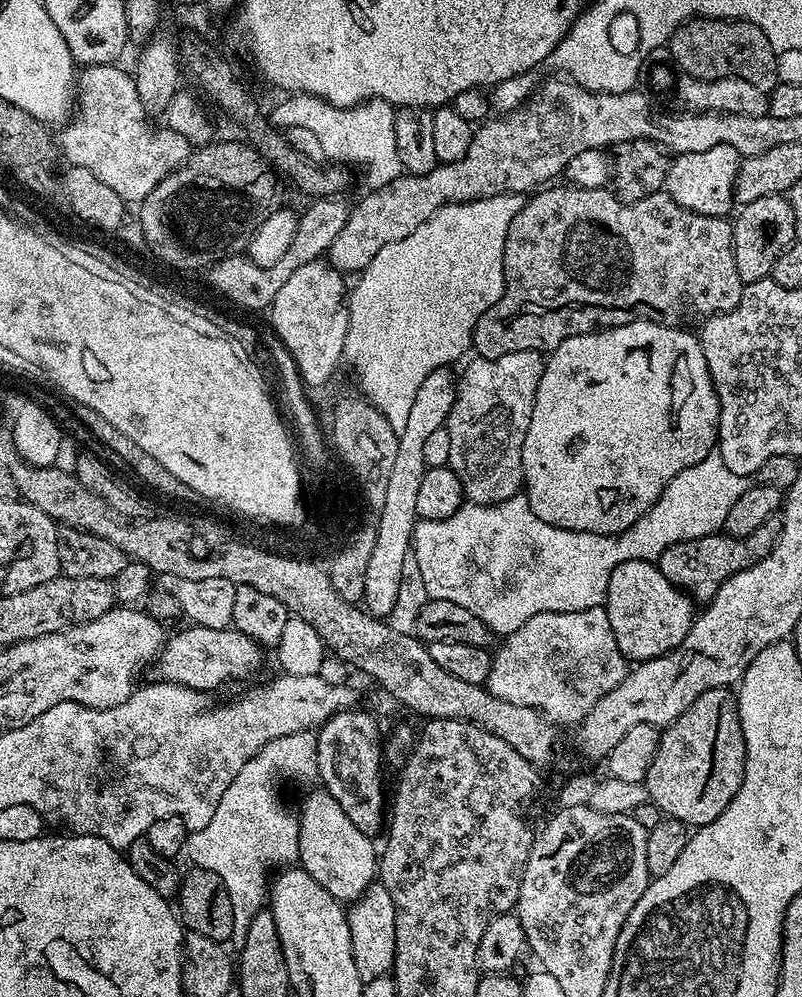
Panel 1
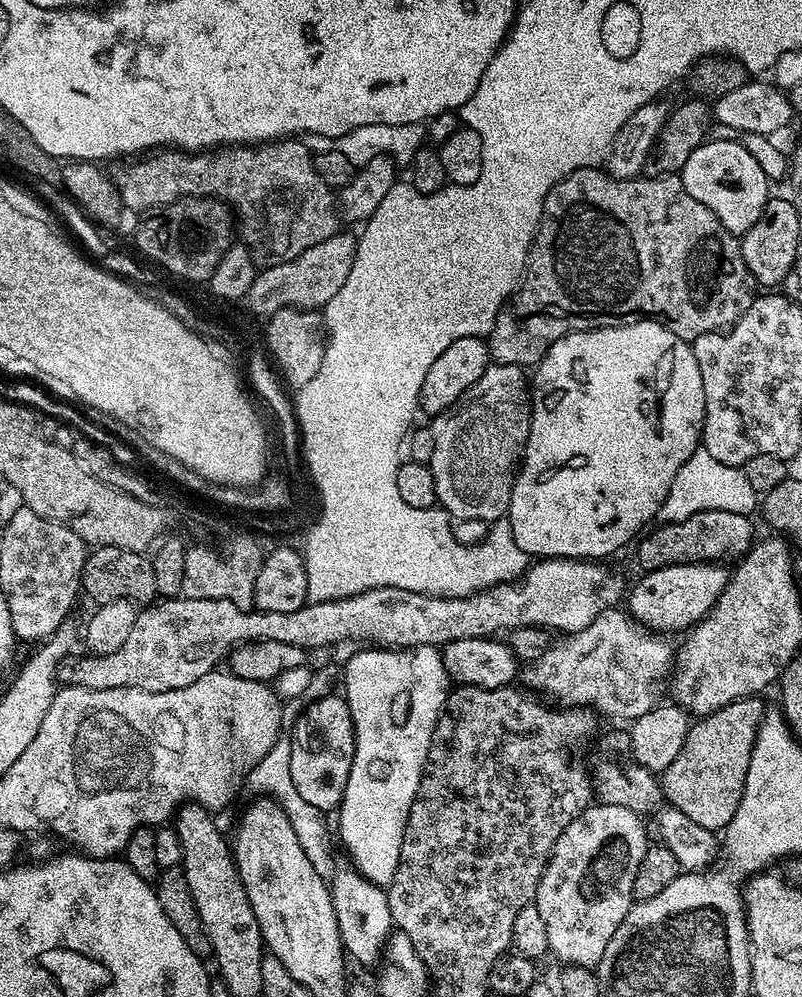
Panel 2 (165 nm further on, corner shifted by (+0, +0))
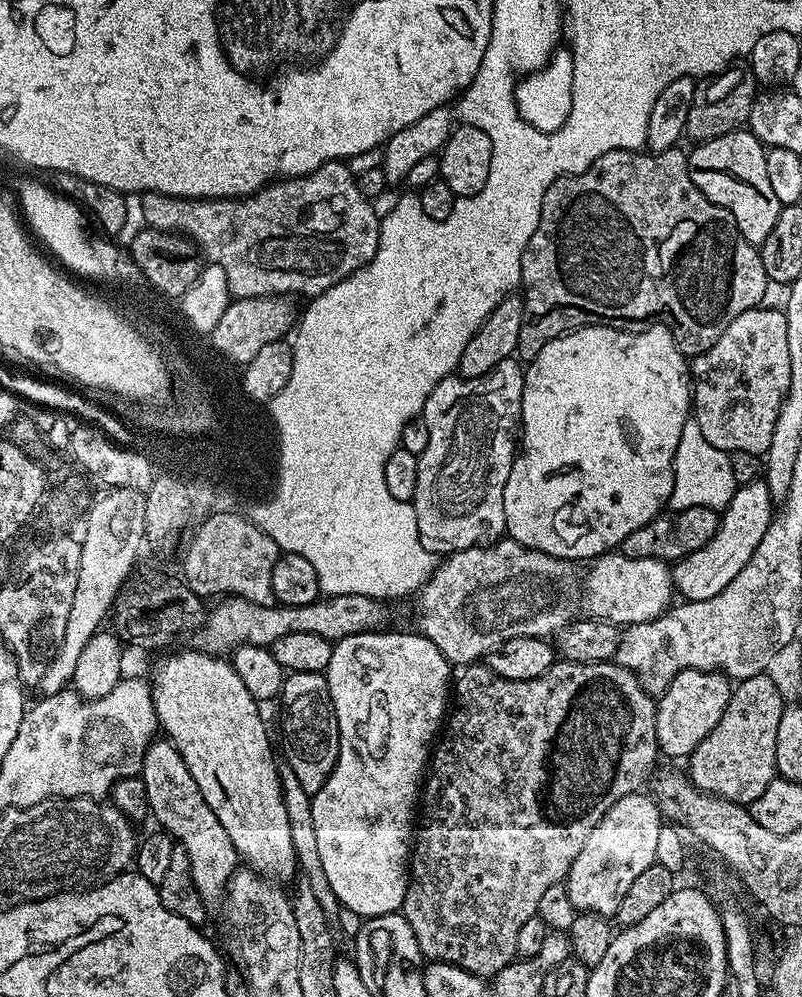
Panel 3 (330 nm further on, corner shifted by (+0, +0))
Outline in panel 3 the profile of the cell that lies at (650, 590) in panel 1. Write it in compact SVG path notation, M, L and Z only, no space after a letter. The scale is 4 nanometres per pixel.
M763 479L739 485L727 508L719 513L720 525L710 542L706 542L702 550L694 550L694 554L683 556L671 565L673 589L679 595L681 592L685 601L705 600L714 598L714 594L722 594L722 590L738 578L742 566L750 562L750 554L754 554L758 542L762 542L762 534L766 534L773 515L774 501Z

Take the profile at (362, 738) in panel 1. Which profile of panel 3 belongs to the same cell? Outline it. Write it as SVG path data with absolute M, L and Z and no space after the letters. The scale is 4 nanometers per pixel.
M294 672L285 679L284 698L284 756L286 767L294 770L302 790L315 794L326 786L326 778L338 762L340 731L334 706L330 702L328 677L323 672Z

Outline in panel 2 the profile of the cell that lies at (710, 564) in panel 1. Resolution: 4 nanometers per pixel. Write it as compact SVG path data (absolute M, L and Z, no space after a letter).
M706 510L673 524L661 523L639 537L636 560L641 573L662 570L671 564L715 564L739 561L754 543L752 524L748 516L730 514L730 510Z

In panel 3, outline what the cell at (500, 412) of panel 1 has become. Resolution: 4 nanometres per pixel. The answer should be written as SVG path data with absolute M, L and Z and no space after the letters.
M509 358L478 378L453 374L430 390L422 413L426 430L430 430L430 442L426 442L426 450L422 450L418 458L418 490L410 502L418 518L420 539L429 545L445 544L448 550L475 548L489 538L505 535L506 510L502 494L506 490L506 478L510 478L512 462L518 455L523 385L521 361Z

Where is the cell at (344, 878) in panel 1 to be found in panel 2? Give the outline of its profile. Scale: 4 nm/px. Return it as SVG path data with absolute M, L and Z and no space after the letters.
M337 867L330 881L338 930L344 943L344 951L351 959L353 956L360 964L375 965L381 959L384 946L394 931L388 893L381 885L369 882L361 872L356 871L355 867L347 867Z

